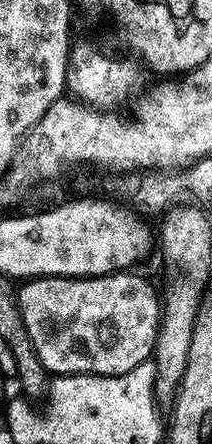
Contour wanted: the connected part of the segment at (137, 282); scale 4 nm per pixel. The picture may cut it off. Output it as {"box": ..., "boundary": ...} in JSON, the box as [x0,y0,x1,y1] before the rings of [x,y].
{"box":[17,270,163,378],"boundary":[[[127,270],[102,277],[40,276],[27,279],[21,285],[23,288],[17,289],[20,318],[40,362],[50,374],[58,378],[80,374],[119,376],[153,357],[163,305],[159,290],[157,292],[144,277],[134,274]]]}

